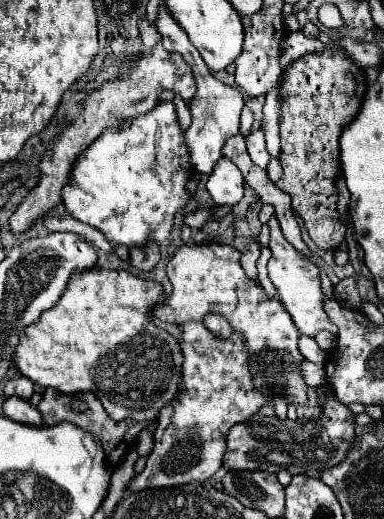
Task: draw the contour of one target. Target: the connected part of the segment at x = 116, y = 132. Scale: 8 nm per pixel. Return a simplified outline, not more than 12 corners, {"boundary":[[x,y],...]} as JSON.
{"boundary":[[172,102],[104,130],[66,212],[118,246],[168,240],[194,168]]}

